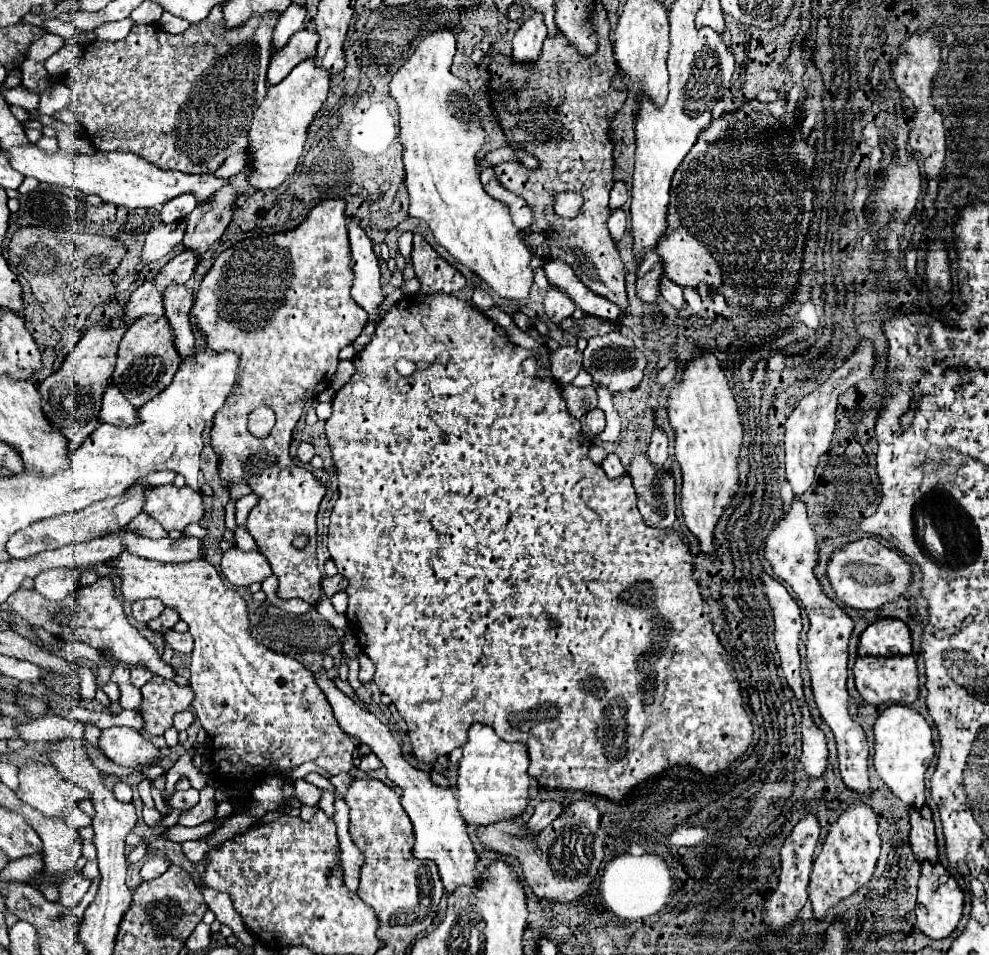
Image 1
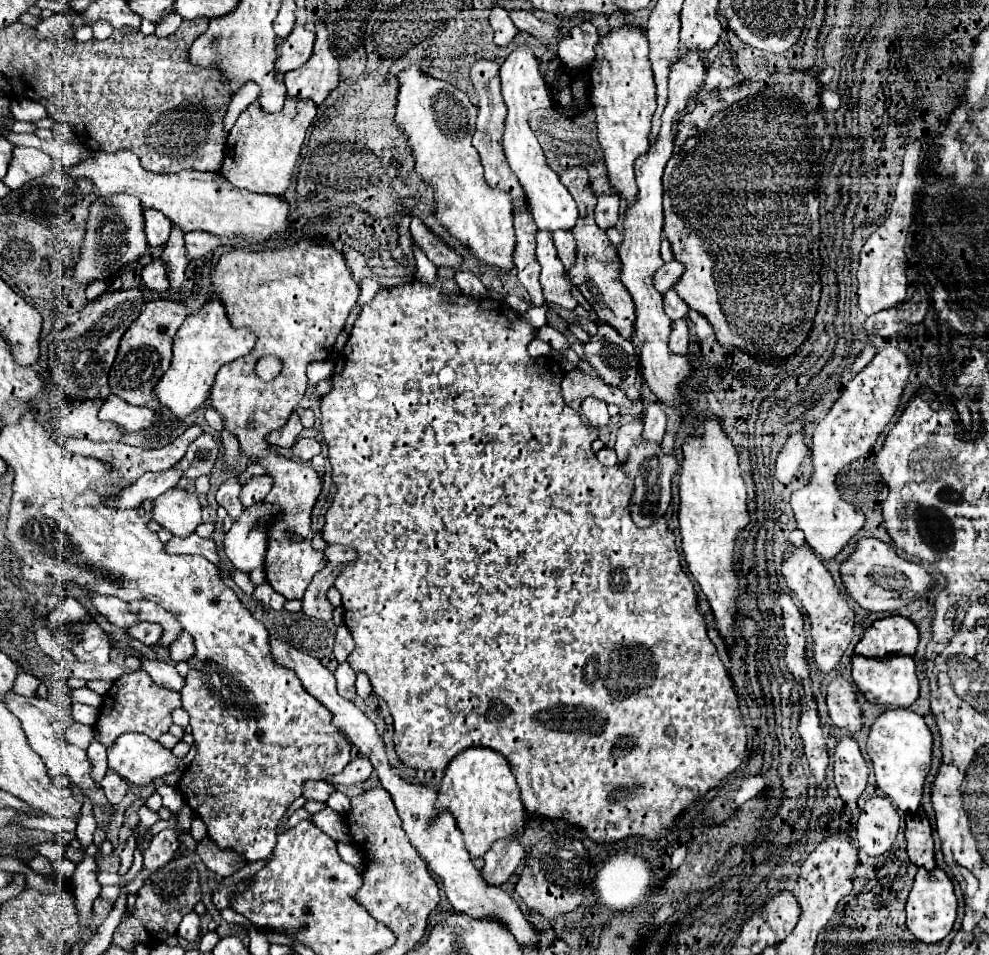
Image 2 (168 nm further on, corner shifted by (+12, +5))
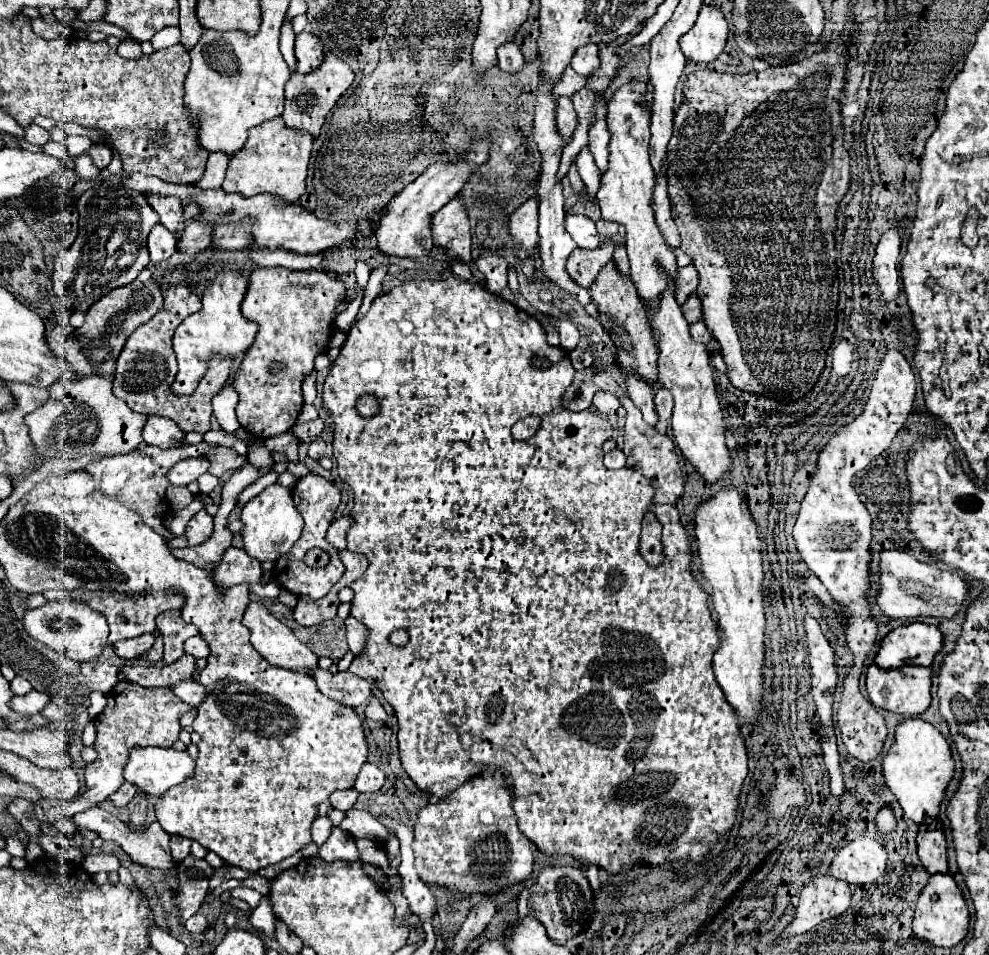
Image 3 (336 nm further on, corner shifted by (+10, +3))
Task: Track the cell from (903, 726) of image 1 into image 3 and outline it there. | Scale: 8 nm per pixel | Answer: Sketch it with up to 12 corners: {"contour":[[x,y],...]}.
{"contour":[[906,718],[882,760],[906,818],[938,816],[954,762],[930,722]]}

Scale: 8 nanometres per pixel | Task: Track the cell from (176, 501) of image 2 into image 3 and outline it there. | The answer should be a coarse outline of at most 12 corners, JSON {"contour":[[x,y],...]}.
{"contour":[[200,510],[188,522],[184,536],[190,546],[210,538],[212,516]]}

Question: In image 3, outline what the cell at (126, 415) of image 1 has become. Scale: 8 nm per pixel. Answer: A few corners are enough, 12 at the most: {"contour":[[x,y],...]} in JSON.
{"contour":[[146,416],[142,438],[158,448],[182,444],[184,432],[168,418]]}

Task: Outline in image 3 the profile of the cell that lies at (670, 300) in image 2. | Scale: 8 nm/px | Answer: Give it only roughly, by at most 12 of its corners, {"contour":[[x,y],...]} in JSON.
{"contour":[[693,292],[681,305],[689,324],[702,319],[700,300]]}

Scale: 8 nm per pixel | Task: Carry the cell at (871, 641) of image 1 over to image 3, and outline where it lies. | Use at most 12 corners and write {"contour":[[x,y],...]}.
{"contour":[[910,622],[888,632],[880,668],[930,666],[942,648],[936,626]]}

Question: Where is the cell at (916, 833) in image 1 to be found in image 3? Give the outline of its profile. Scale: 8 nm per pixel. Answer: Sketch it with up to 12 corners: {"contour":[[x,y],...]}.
{"contour":[[936,818],[920,824],[918,856],[930,874],[946,874],[946,838]]}

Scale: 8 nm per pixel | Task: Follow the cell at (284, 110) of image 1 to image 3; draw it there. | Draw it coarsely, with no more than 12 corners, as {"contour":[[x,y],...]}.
{"contour":[[284,118],[248,132],[222,188],[294,204],[312,136]]}

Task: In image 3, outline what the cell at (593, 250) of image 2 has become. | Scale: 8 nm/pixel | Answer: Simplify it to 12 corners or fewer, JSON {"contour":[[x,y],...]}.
{"contour":[[612,260],[588,286],[622,368],[656,382],[658,348]]}

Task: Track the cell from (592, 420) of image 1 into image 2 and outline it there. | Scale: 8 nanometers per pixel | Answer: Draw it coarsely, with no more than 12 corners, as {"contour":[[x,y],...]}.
{"contour":[[598,398],[582,402],[582,416],[594,428],[608,424],[608,404]]}

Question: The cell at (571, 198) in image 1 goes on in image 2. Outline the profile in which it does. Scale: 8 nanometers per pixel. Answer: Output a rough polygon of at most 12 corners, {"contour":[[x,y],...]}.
{"contour":[[534,52],[500,66],[504,152],[540,230],[572,230],[578,208],[528,126],[552,108]]}

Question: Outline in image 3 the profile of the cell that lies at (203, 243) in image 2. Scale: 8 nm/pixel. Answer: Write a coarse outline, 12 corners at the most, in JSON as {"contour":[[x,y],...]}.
{"contour":[[250,222],[216,226],[212,248],[236,252],[250,244]]}

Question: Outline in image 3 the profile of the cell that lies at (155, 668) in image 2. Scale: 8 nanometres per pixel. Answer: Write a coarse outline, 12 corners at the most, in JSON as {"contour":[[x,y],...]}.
{"contour":[[182,680],[172,688],[180,700],[190,706],[206,696],[196,680]]}

